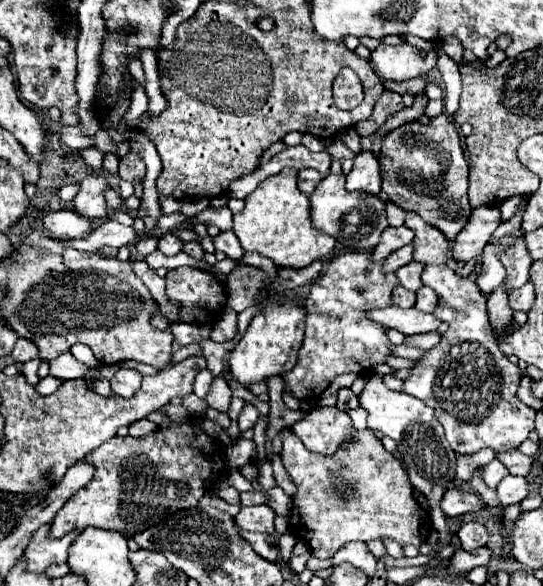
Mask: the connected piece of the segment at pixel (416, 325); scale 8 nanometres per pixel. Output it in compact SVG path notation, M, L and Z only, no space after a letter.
M387 306L387 308L375 308L365 312L373 322L379 322L387 328L395 328L403 334L421 334L421 332L433 332L439 328L439 320L433 314L419 312L417 308L397 308L397 306Z

